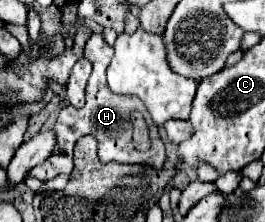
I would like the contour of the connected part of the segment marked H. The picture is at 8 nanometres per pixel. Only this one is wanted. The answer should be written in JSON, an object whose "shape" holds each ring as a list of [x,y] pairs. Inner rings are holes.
{"shape":[[[92,34],[92,38],[86,42],[86,50],[84,50],[84,56],[92,62],[92,76],[88,80],[88,86],[86,86],[86,104],[84,108],[76,110],[76,108],[64,108],[60,114],[58,114],[58,120],[54,124],[54,132],[56,132],[56,146],[52,150],[52,156],[48,156],[42,164],[38,164],[30,176],[46,182],[46,180],[52,180],[60,174],[70,174],[72,172],[72,150],[74,150],[74,144],[78,142],[80,136],[86,136],[86,134],[92,134],[98,142],[98,160],[100,162],[124,162],[124,164],[148,164],[148,166],[154,166],[154,168],[162,168],[164,162],[166,162],[166,152],[164,152],[164,142],[158,134],[158,126],[152,122],[150,114],[146,112],[142,100],[138,100],[136,96],[120,96],[120,94],[114,94],[108,84],[106,84],[106,66],[110,64],[112,56],[116,54],[116,50],[112,46],[106,44],[104,36],[102,34]],[[130,112],[142,112],[146,116],[146,122],[150,124],[150,134],[152,134],[152,148],[148,152],[138,152],[134,148],[134,142],[132,142],[132,132],[134,132],[134,126],[132,122],[128,120],[130,118]]]}

